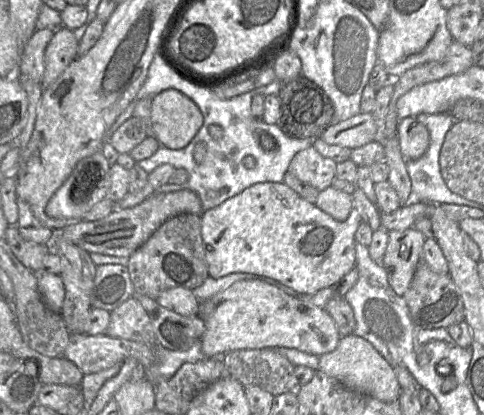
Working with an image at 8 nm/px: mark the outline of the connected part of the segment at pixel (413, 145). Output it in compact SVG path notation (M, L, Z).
M415 117L399 121L396 130L400 151L406 161L417 160L427 151L429 132Z

